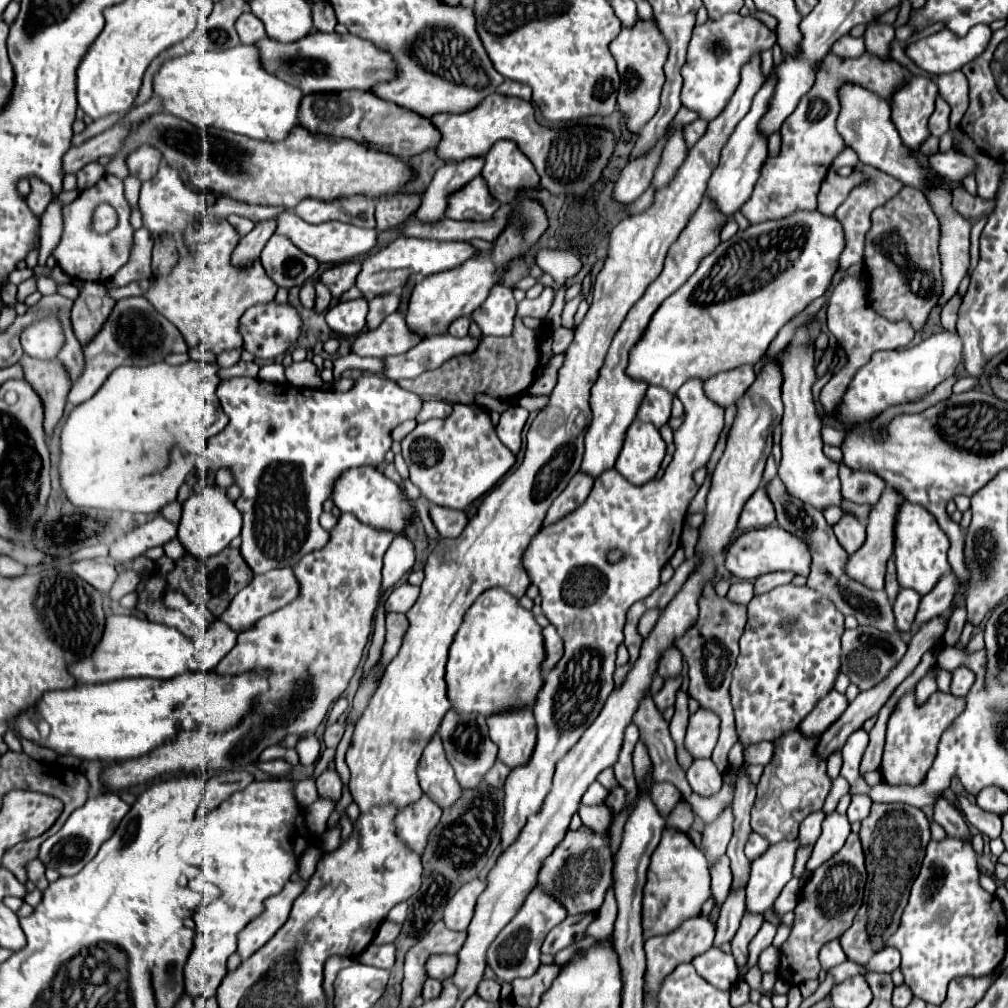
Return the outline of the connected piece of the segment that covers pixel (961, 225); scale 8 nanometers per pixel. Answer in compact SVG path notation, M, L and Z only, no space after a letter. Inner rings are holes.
M938 187L936 191L924 191L928 203L932 203L932 209L936 211L936 217L940 219L940 261L942 261L942 275L944 275L944 295L940 297L938 307L944 307L952 299L952 295L958 291L960 281L964 279L968 267L970 267L970 223L952 207L952 191L944 191L944 187Z

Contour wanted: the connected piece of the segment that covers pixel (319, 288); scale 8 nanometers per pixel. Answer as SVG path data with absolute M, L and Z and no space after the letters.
M320 279L314 281L314 287L316 287L316 307L314 309L322 311L322 309L326 309L330 305L332 295L330 295L328 287L324 287L324 283L320 283Z

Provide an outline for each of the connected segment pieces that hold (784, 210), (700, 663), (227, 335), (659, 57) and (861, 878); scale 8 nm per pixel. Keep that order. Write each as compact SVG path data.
M828 53L824 57L824 67L816 73L816 81L808 95L802 95L796 111L786 119L782 133L782 153L774 159L768 159L764 165L760 179L750 195L748 203L744 203L742 213L750 223L762 223L768 219L782 219L798 209L816 209L816 197L820 185L828 173L832 159L844 149L844 141L836 131L836 117L840 111L838 87L844 81L860 83L868 87L882 99L888 99L902 79L912 77L908 69L900 67L896 61L882 61L870 53L864 53L858 59L844 59Z
M706 581L702 595L698 599L698 607L700 607L698 621L682 637L674 639L674 647L682 651L684 661L688 663L688 677L690 677L688 695L692 699L696 699L700 703L700 707L714 711L722 721L720 739L712 753L712 761L716 763L718 771L726 771L728 769L728 751L738 741L728 687L732 681L732 669L736 667L738 639L746 625L746 605L734 603L728 597L718 597L712 581Z
M166 163L160 165L156 177L142 183L138 205L140 205L144 227L150 233L154 233L154 235L182 235L182 249L178 251L178 263L172 267L172 271L168 275L154 277L154 283L144 293L144 297L156 307L156 311L160 311L160 315L166 315L178 327L178 331L184 335L188 347L196 347L202 341L206 341L210 351L214 351L214 353L220 353L220 351L226 351L232 347L242 347L240 327L238 327L240 315L244 315L244 311L256 303L272 301L276 295L276 289L278 289L276 283L272 283L272 279L266 275L260 261L252 261L244 269L234 267L230 263L230 255L240 241L238 233L226 219L202 223L200 219L204 219L204 211L208 211L208 203L206 203L204 195L188 189L180 181L178 171L174 171Z
M638 21L632 29L622 29L620 35L610 43L612 57L616 59L616 67L620 73L620 89L618 89L618 105L616 109L626 119L626 129L630 133L638 133L658 111L660 93L664 85L664 61L668 55L668 47L664 35L658 25L652 21Z
M850 833L844 847L822 867L818 867L800 891L800 899L794 909L792 931L784 941L784 945L780 947L782 953L780 977L786 983L800 985L808 979L818 979L820 973L818 951L828 941L838 939L852 925L852 919L862 905L864 883L866 883L866 869L864 869L864 853L860 837L856 833Z

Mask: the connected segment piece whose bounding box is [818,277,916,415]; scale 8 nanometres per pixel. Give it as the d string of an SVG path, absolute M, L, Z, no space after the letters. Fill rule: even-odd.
M846 277L832 293L830 301L828 301L828 331L830 335L842 343L842 347L848 353L848 365L838 371L836 375L832 375L832 379L822 387L818 401L824 409L824 415L832 413L836 409L836 405L840 403L848 383L852 381L854 373L866 365L870 361L870 357L876 351L894 351L894 349L902 349L906 347L916 331L912 331L912 327L908 327L908 323L900 321L900 323L892 323L890 319L884 319L882 315L876 315L876 311L872 311L872 307L868 307L866 301L866 293L860 287L860 279L858 277Z

